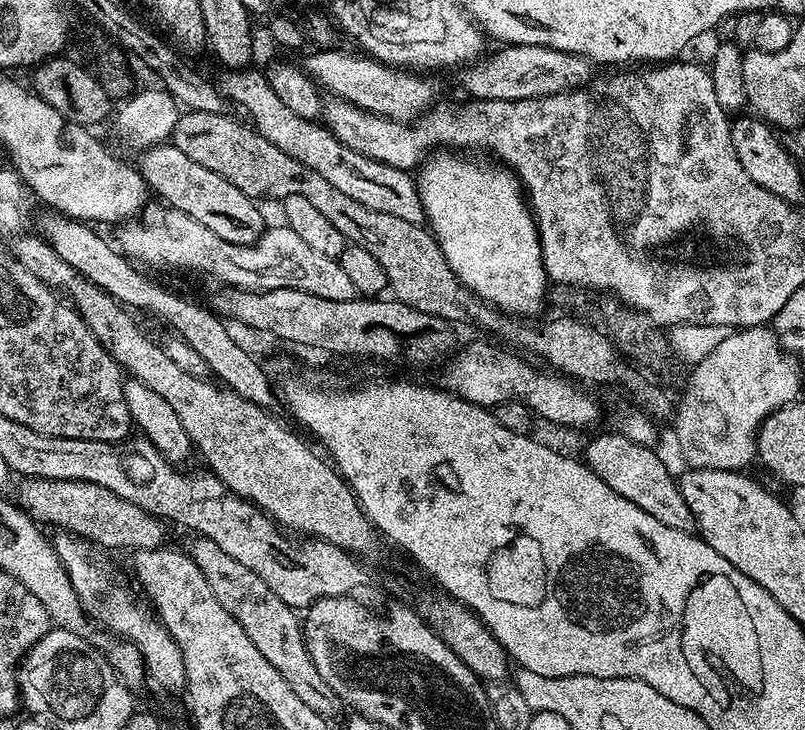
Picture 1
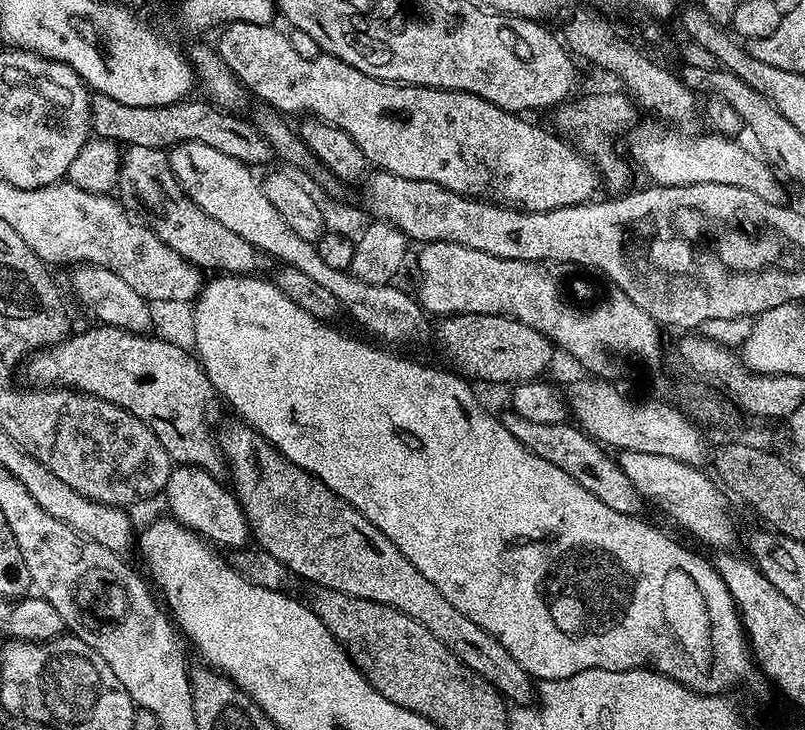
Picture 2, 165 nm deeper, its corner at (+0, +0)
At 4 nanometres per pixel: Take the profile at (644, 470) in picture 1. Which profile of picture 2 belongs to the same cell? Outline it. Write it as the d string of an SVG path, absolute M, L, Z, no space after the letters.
M511 410L505 412L502 419L506 430L510 430L510 434L514 434L514 438L518 438L518 442L522 442L522 446L526 446L531 452L538 454L540 458L554 462L560 470L566 470L566 474L570 474L570 478L574 478L576 482L586 486L586 490L590 490L590 494L594 494L596 498L602 498L602 502L606 502L606 506L610 506L612 510L618 510L622 514L631 516L643 513L646 501L634 486L634 482L630 482L630 478L626 478L619 459L615 455L609 454L605 445L601 444L599 440L592 439L583 428L572 422L558 426L542 426L538 422L530 422L529 419L522 418L517 412Z

